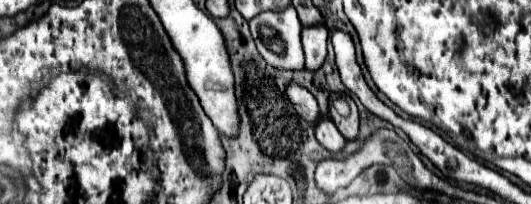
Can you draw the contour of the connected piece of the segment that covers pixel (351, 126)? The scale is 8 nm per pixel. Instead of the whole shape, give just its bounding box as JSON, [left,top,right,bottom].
[330,100,360,140]

